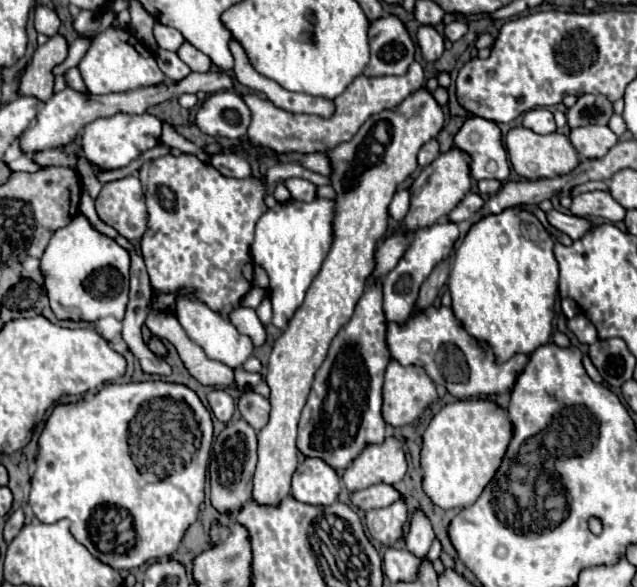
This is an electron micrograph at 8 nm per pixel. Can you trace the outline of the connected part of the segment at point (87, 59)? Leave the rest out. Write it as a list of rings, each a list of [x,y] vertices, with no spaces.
[[[110,29],[100,31],[90,41],[90,47],[80,59],[78,69],[82,73],[82,79],[86,81],[88,91],[92,93],[122,93],[130,89],[160,85],[166,79],[152,51],[146,49],[144,43],[138,41],[130,31],[110,31]]]

